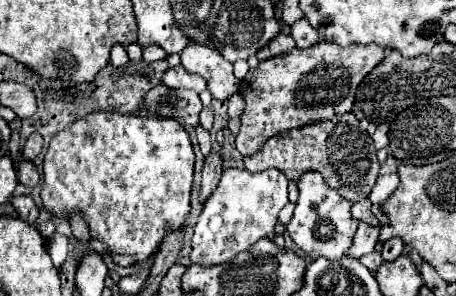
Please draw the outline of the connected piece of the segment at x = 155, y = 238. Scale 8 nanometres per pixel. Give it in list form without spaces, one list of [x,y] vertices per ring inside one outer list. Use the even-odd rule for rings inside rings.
[[[90,113],[84,119],[76,119],[76,123],[72,123],[70,127],[66,127],[64,131],[60,131],[48,145],[48,153],[44,157],[44,187],[42,187],[42,201],[44,201],[44,209],[66,217],[70,213],[70,209],[78,209],[84,217],[84,221],[90,227],[90,235],[104,241],[110,249],[110,255],[114,259],[116,265],[122,267],[130,267],[136,263],[144,263],[146,259],[150,259],[152,255],[156,255],[156,251],[160,249],[162,239],[168,233],[178,231],[180,227],[184,227],[188,215],[190,215],[190,191],[192,191],[192,179],[194,179],[194,151],[192,151],[192,143],[188,133],[184,131],[184,127],[176,121],[176,119],[164,119],[164,117],[136,117],[136,115],[122,115],[122,113]]]

